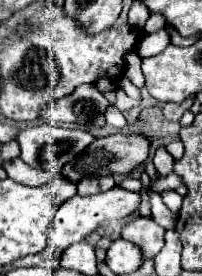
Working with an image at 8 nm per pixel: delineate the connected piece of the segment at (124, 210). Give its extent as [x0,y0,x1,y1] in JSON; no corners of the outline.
[41,186,140,260]

